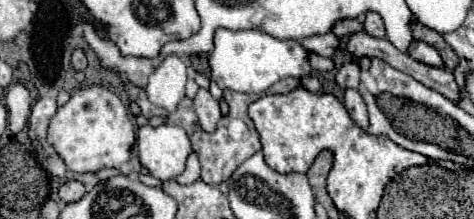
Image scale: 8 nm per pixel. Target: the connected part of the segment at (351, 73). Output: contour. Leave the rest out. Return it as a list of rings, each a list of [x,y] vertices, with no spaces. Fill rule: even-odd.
[[[346,63],[336,73],[336,83],[340,89],[358,89],[360,83],[360,67],[358,63]]]

